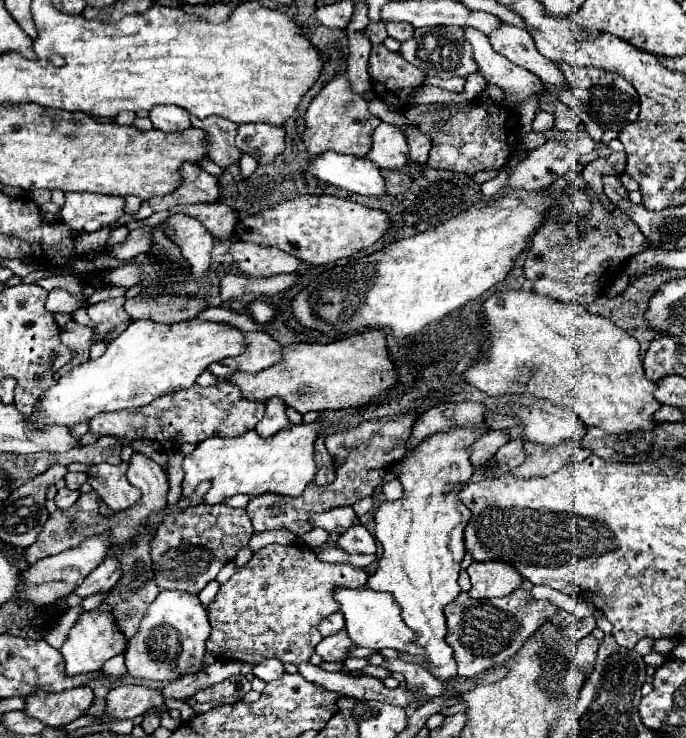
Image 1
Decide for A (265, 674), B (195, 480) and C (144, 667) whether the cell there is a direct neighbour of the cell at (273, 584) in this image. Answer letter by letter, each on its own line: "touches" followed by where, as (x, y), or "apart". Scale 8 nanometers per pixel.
A: touches (270, 658)
B: apart
C: touches (210, 629)

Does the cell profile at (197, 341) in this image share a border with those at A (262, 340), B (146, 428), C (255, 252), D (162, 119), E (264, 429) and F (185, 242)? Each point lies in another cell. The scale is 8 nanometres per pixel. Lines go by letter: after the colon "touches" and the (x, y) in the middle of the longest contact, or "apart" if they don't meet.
A: touches (237, 354)
B: touches (141, 406)
C: apart
D: apart
E: apart
F: apart

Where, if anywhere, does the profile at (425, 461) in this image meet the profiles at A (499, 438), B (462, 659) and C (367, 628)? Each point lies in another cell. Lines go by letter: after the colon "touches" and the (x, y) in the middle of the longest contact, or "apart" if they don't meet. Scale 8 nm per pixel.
A: touches (469, 451)
B: touches (446, 633)
C: touches (400, 610)

